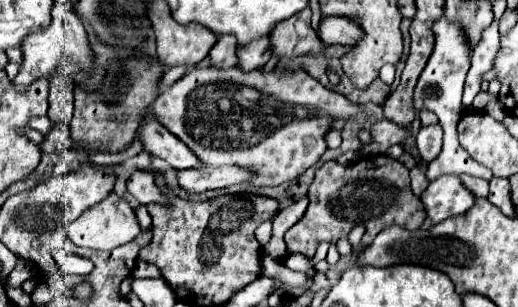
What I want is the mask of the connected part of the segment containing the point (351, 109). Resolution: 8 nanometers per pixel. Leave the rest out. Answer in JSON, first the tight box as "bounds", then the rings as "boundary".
{"bounds":[153,67,367,187],"boundary":[[[193,67],[155,99],[153,117],[181,135],[205,165],[237,165],[251,171],[255,177],[247,183],[255,187],[277,187],[315,165],[327,149],[323,135],[335,117],[367,121],[359,105],[323,87],[301,67],[283,73],[265,73],[263,67],[251,73],[239,67]]]}

